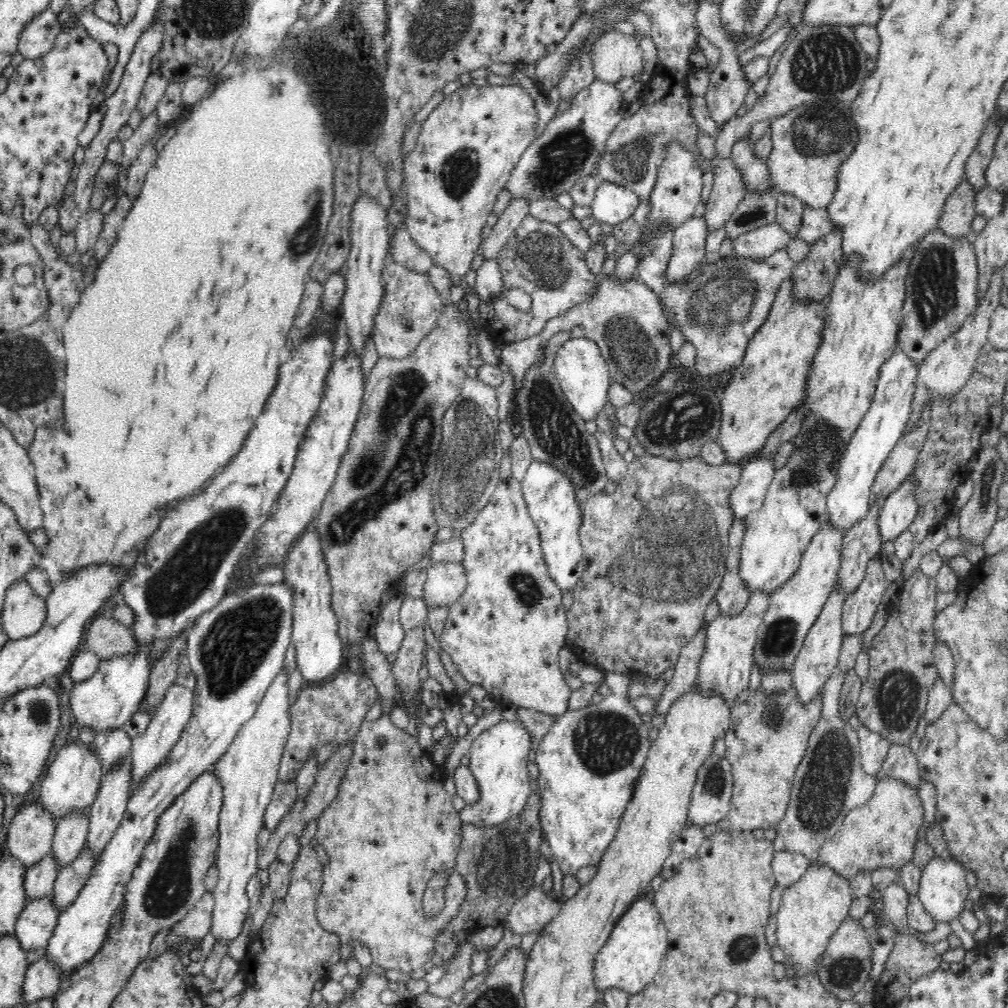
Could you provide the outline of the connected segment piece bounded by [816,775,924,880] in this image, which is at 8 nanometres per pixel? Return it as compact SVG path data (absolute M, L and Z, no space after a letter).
M887 775L877 782L870 800L854 808L844 818L838 833L820 848L817 864L832 868L848 880L854 878L860 870L871 872L883 867L899 870L913 862L918 832L923 823L924 808L919 790Z

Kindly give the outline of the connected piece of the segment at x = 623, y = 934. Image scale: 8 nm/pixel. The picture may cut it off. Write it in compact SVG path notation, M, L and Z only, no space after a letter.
M638 898L619 919L595 958L593 975L597 990L601 994L604 990L619 988L629 995L644 990L659 971L667 946L668 931L656 907L645 898Z

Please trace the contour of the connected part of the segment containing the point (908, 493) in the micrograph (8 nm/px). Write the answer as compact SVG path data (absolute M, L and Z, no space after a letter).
M910 474L892 494L888 494L888 498L882 500L878 517L882 542L896 540L915 519L918 512L918 503L915 501L916 479Z

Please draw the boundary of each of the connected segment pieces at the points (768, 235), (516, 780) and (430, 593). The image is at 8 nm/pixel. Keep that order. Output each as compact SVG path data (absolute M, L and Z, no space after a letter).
M777 222L760 226L740 234L733 241L734 256L750 259L763 259L777 250L786 249L792 235Z
M501 720L484 730L471 742L469 768L475 776L480 799L477 804L466 805L460 813L461 822L480 827L491 827L507 822L526 807L530 797L530 778L528 778L528 758L530 758L531 740L524 723L517 720Z
M437 562L428 568L423 597L432 607L448 607L464 594L467 584L462 563Z

